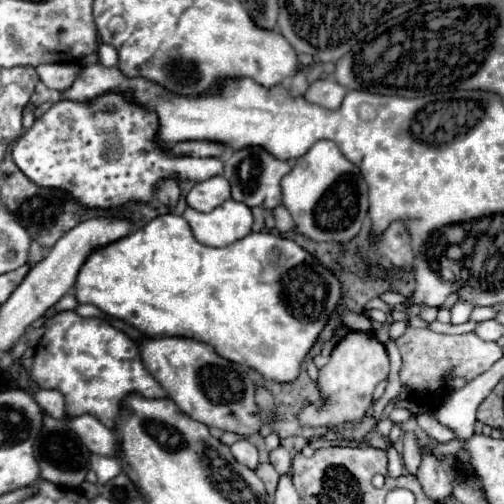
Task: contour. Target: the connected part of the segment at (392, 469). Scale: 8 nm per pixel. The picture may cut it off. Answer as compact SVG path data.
M389 447L387 453L389 453L389 475L391 475L393 479L395 479L395 477L401 477L401 475L405 473L401 455L395 451L395 447Z

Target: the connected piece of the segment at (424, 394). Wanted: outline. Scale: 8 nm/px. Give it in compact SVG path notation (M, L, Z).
M407 325L405 333L395 343L397 343L397 347L401 351L401 357L403 357L403 365L401 365L401 371L399 371L401 385L407 389L411 399L423 401L425 405L429 405L433 409L443 399L449 371L455 377L463 377L463 379L471 381L471 379L479 377L481 373L485 373L487 369L491 369L493 363L497 363L503 357L503 349L497 343L483 341L475 333L443 335L443 333L435 333L427 327L417 329L417 327Z

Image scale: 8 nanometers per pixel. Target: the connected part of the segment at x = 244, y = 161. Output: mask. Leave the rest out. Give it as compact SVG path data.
M245 147L245 149L237 149L229 155L229 159L225 161L223 177L231 183L231 193L233 193L231 197L235 201L241 201L249 207L261 205L265 209L271 209L271 207L277 207L281 203L279 181L289 171L291 171L291 167L289 167L287 161L281 161L281 159L273 157L263 147Z

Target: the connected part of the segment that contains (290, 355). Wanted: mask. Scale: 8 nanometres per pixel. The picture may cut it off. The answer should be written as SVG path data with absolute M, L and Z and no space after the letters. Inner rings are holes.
M175 213L161 215L161 217L153 219L151 223L147 223L145 227L141 227L139 231L135 231L133 235L123 237L123 239L103 247L103 249L97 249L85 261L85 265L81 267L79 277L77 277L77 301L79 303L91 303L91 305L99 307L103 313L133 325L135 329L139 329L141 333L145 333L149 337L165 337L165 335L173 337L173 335L177 335L177 337L189 337L189 339L203 341L203 343L211 345L217 351L217 355L225 357L227 361L247 363L265 381L277 381L277 383L291 383L291 381L295 381L301 375L301 363L305 361L305 357L311 351L311 347L317 343L319 333L327 325L327 319L339 307L341 293L343 293L341 291L341 281L329 269L325 269L311 253L307 253L301 245L297 245L293 239L287 239L287 237L281 237L281 235L273 235L269 231L265 231L265 233L261 231L261 233L251 233L251 235L247 235L247 237L243 237L243 239L227 245L227 247L219 247L219 249L217 247L207 247L207 245L201 245L193 237L193 233L189 229L189 223L183 217L175 215Z

